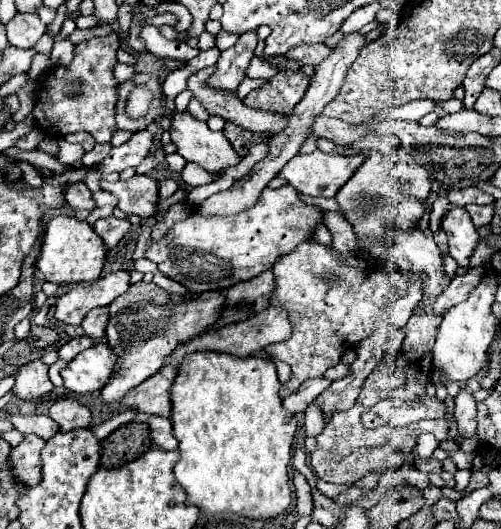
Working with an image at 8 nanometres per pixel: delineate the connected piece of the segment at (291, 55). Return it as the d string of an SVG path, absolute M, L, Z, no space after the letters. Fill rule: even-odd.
M314 43L314 45L298 45L298 47L292 47L284 57L286 59L296 59L300 61L302 65L312 65L312 67L318 67L322 59L326 59L330 55L332 49L328 49L324 43Z

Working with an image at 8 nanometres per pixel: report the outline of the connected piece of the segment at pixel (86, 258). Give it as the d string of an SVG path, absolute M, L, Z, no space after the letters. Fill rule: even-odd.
M56 215L46 225L42 237L42 253L36 261L36 269L44 275L46 281L52 283L94 281L100 277L104 255L106 255L106 245L86 221L78 221L76 217L68 217L68 215Z

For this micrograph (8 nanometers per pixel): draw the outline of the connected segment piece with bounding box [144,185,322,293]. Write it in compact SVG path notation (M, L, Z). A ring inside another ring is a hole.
M266 187L256 205L236 215L202 215L192 211L184 221L178 221L162 239L152 239L144 257L154 261L166 277L182 283L188 291L220 291L240 281L248 281L272 263L292 251L298 243L312 237L314 225L322 223L318 207L308 207L294 187Z

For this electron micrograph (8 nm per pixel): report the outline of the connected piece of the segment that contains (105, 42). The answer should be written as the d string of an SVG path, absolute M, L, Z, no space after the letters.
M116 33L110 37L94 37L78 43L74 59L68 67L54 67L40 79L40 89L34 105L36 123L52 135L68 135L76 131L90 133L96 143L108 143L116 131L114 105L116 105L116 77L112 69L116 65L116 49L120 39Z

